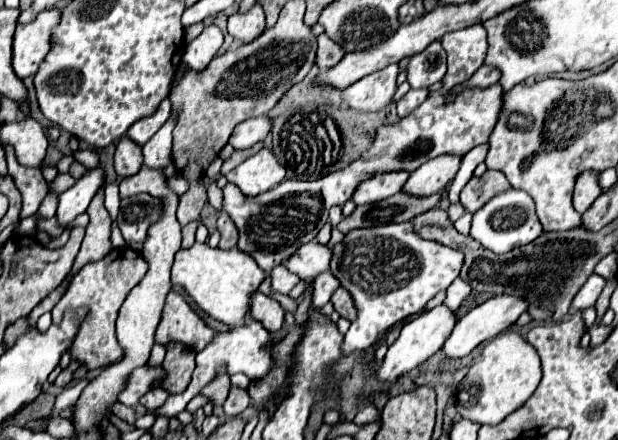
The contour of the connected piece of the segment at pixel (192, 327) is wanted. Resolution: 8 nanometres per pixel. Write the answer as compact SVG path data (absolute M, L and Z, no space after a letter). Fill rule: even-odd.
M176 292L168 294L162 312L162 322L156 330L156 342L166 346L172 340L180 340L186 346L200 352L212 340L212 334L214 330L210 330L200 320L200 316L186 304L186 300L180 294Z

